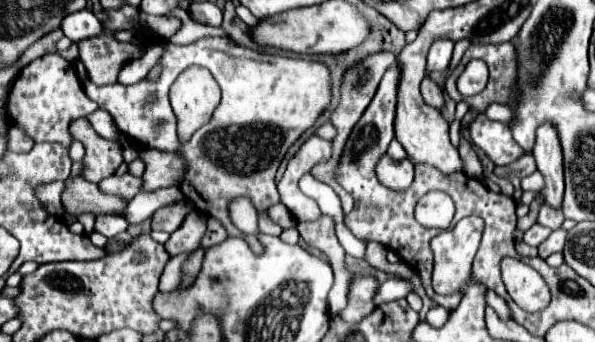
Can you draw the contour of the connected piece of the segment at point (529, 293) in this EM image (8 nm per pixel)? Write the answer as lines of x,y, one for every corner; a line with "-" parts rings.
503,259
501,271
507,293
523,310
535,312
550,303
551,294
545,281
527,263
519,259

